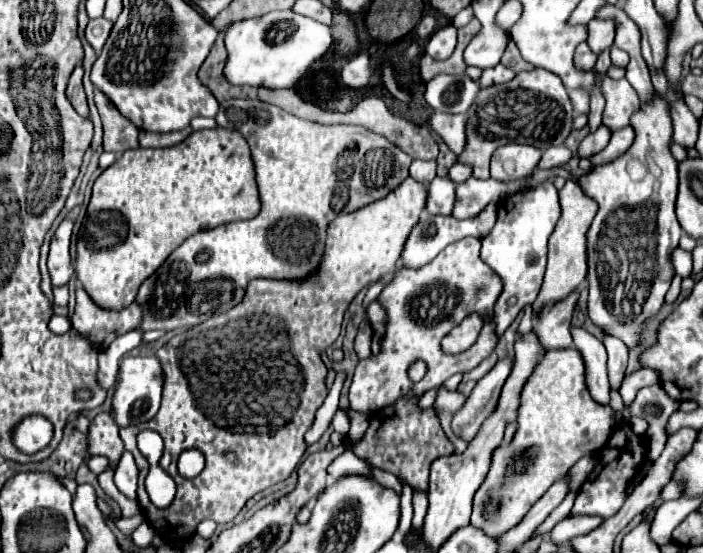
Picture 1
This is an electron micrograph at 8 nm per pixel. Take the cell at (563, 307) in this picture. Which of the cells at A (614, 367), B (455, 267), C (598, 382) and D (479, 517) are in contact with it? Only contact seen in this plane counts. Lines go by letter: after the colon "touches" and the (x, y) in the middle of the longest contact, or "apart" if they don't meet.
A: apart
B: apart
C: touches (571, 335)
D: touches (558, 348)

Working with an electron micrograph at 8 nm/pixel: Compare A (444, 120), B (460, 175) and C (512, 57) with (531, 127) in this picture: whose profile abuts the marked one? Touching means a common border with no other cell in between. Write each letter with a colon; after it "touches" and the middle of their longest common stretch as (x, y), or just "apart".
A: touches (465, 135)
B: touches (468, 166)
C: touches (524, 70)

